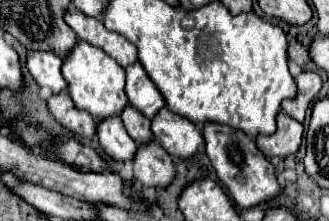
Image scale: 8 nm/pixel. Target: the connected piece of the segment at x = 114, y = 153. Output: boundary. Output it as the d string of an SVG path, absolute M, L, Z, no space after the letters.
M102 121L102 125L98 125L98 139L100 139L100 147L104 149L104 153L112 159L112 161L132 161L136 151L138 151L138 143L126 133L126 129L122 129L122 121Z

